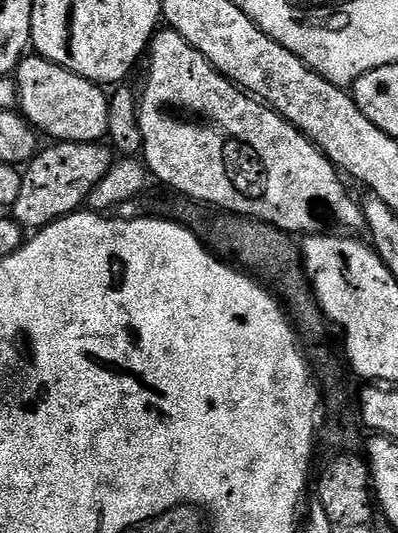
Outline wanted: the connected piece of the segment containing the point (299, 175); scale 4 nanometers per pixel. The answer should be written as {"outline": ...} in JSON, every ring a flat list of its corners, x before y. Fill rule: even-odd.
{"outline":[[159,30,148,51,150,72,146,75,146,88,142,95,140,91,138,108,142,133,140,155,149,174,170,187,166,189,211,203,213,207,223,207,225,211,262,219,295,237,319,234,323,230,318,220,321,211,339,219,347,227,343,227,347,232,358,233,366,227,359,200,350,199,342,184,343,176,334,162,282,115,277,115,271,107,247,95,221,75,200,52,184,41,184,37,180,37,180,33]]}

